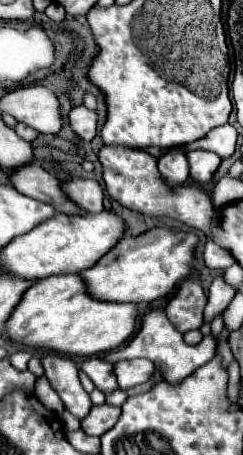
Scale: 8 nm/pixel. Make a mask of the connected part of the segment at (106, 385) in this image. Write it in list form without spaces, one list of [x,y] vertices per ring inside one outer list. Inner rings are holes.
[[[90,357],[86,359],[80,369],[94,381],[94,385],[104,391],[104,393],[112,393],[114,389],[118,389],[116,383],[116,375],[114,375],[114,365],[100,359],[100,357]]]

